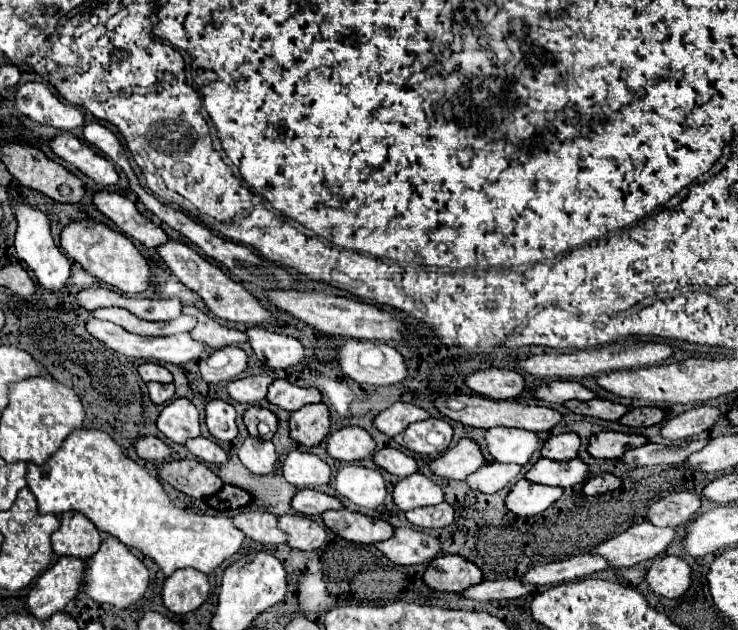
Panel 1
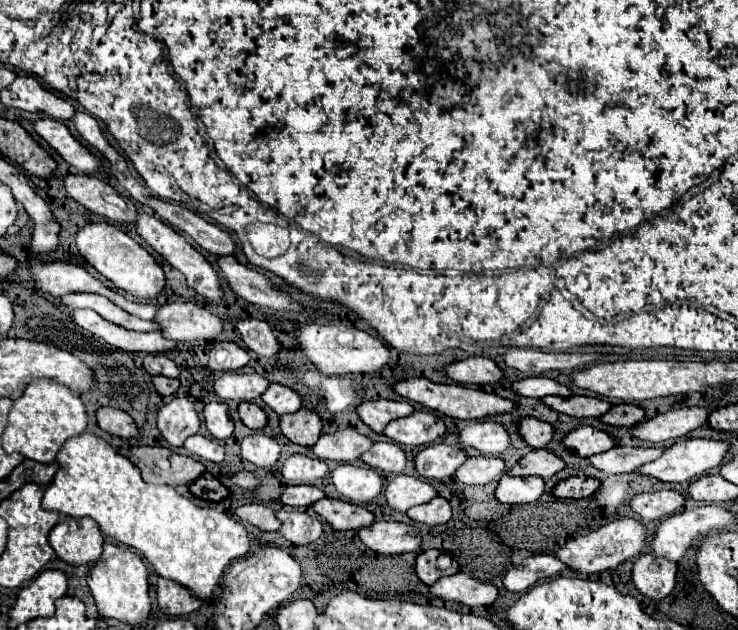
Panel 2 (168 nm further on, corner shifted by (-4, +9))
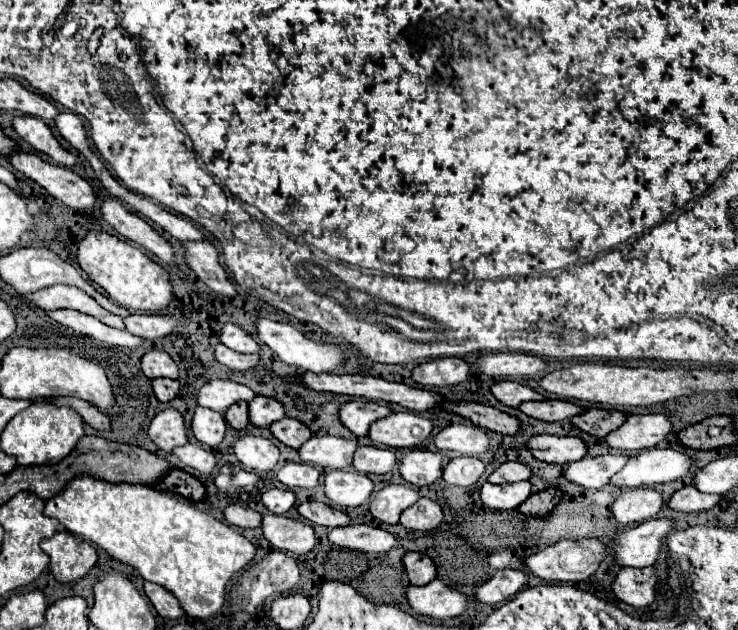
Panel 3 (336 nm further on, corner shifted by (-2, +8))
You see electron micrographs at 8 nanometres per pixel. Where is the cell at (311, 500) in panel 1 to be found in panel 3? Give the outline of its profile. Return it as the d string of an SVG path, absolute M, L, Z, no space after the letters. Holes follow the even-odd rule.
M272 488L262 494L262 504L272 512L272 514L284 514L294 506L296 496L290 490L284 488Z

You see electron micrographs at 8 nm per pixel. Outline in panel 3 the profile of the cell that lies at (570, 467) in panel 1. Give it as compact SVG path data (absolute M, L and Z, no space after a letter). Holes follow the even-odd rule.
M506 462L506 464L500 464L500 466L488 476L488 482L490 482L490 484L512 484L512 482L528 480L528 478L530 478L530 468L528 468L526 464Z

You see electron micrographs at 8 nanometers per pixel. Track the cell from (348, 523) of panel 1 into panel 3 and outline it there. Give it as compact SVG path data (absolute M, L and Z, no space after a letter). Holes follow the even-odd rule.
M304 502L298 506L298 512L300 516L304 516L308 522L312 524L320 524L320 526L326 526L326 528L336 528L336 526L348 526L350 524L350 518L340 512L340 510L334 510L330 508L328 504L322 504L322 502Z

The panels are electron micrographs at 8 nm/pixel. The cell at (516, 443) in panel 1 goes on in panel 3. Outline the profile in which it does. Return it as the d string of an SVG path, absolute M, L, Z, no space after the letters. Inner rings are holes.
M450 424L434 436L434 446L438 450L452 450L458 454L468 454L468 456L486 452L488 444L490 444L488 434L478 426Z

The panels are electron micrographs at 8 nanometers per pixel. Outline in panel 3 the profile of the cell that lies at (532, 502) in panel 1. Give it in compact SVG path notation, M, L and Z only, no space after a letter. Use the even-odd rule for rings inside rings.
M530 482L514 484L484 484L480 490L480 500L492 510L514 510L530 496Z

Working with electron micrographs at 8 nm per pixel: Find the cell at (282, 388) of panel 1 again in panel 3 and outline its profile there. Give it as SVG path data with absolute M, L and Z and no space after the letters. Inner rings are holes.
M256 396L248 404L248 418L250 418L250 426L264 428L264 426L270 426L272 422L284 418L284 408L280 408L280 404L276 404L276 400L272 400L272 398Z

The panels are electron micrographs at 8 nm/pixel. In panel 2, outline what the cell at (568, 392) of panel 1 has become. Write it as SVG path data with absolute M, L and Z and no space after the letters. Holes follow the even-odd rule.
M526 377L522 381L516 381L512 389L518 395L524 397L546 397L546 395L560 395L560 397L570 397L572 391L570 387L550 379L550 377Z

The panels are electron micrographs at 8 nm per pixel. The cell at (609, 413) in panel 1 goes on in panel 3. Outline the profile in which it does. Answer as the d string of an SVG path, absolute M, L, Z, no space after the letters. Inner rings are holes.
M542 400L542 402L522 402L518 406L526 416L542 422L558 422L572 416L578 416L582 408L568 400Z

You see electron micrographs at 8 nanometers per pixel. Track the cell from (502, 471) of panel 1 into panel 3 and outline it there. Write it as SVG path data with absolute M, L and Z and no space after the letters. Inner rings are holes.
M458 456L448 462L442 480L452 486L472 486L484 474L484 464L472 456Z

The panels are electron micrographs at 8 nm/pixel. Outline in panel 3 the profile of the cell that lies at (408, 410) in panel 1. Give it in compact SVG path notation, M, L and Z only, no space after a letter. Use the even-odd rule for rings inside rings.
M352 400L340 406L338 416L340 422L356 436L366 436L368 426L384 416L388 416L392 410L388 406L382 406L378 402L364 402L364 400Z

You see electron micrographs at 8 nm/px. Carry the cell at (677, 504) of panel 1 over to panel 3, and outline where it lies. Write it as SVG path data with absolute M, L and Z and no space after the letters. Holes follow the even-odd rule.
M652 488L626 490L612 504L612 514L620 524L644 522L656 518L658 514L662 514L662 510L664 510L664 500Z

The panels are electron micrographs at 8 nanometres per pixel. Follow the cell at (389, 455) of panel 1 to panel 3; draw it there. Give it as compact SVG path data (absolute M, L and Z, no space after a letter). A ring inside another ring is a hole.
M360 446L354 452L352 466L362 474L388 474L394 468L394 452L376 446Z

